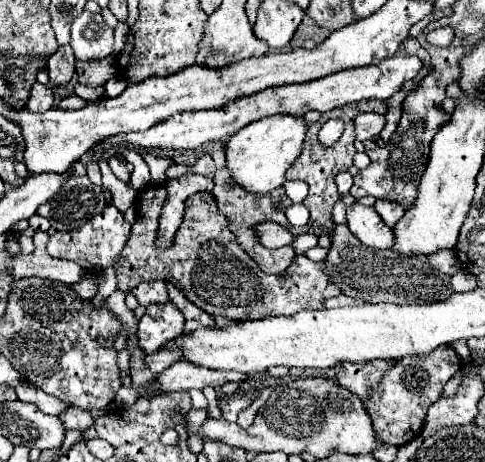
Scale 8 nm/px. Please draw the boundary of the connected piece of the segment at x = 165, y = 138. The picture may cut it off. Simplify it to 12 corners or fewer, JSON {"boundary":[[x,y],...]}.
{"boundary":[[416,56],[266,88],[206,112],[100,144],[188,150],[266,116],[320,114],[388,100],[422,68]]}

